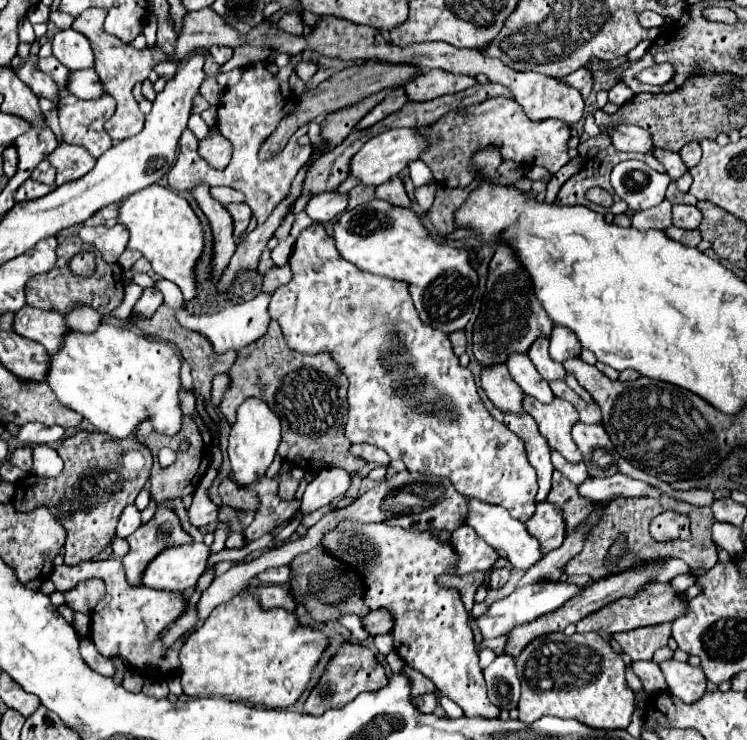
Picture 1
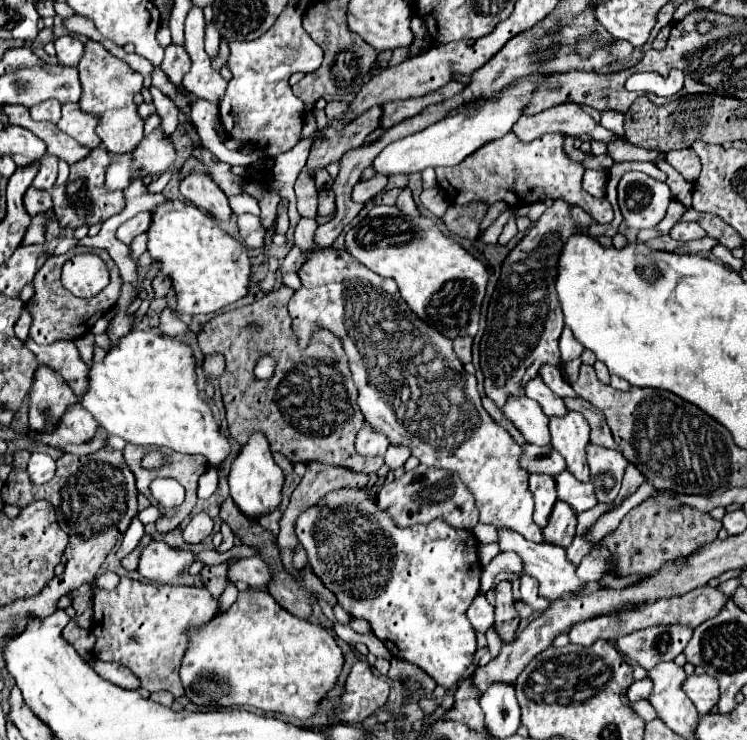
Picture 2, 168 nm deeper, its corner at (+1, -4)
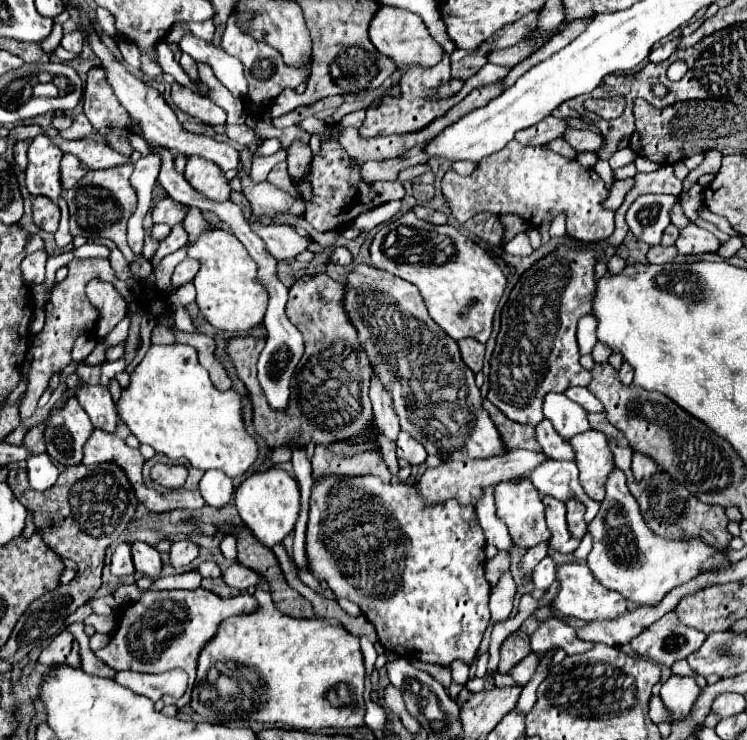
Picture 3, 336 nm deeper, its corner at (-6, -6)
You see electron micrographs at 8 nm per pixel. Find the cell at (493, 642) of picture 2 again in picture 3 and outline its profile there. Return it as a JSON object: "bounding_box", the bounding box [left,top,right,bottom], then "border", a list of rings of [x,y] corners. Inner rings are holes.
{"bounding_box":[495,653,539,688],"border":[[[530,653],[518,665],[516,665],[509,674],[495,675],[495,684],[499,687],[506,686],[503,681],[506,681],[506,678],[510,677],[515,683],[523,688],[535,674],[538,663],[539,657]],[[501,678],[503,678],[503,681],[500,683],[500,680],[502,680]]]}

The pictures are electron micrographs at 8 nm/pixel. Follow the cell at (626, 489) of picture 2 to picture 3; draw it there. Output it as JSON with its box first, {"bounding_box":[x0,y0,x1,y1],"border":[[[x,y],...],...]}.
{"bounding_box":[632,453,658,481],"border":[[[634,453],[634,459],[632,459],[632,473],[636,477],[636,481],[642,481],[642,479],[650,479],[654,473],[658,471],[656,463],[646,457],[644,453]]]}

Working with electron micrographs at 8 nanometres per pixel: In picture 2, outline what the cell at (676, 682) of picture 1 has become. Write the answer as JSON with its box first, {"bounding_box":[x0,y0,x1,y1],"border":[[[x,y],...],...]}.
{"bounding_box":[683,675,719,715],"border":[[[689,675],[683,681],[683,691],[701,715],[709,713],[719,701],[717,679],[713,679],[711,675]]]}

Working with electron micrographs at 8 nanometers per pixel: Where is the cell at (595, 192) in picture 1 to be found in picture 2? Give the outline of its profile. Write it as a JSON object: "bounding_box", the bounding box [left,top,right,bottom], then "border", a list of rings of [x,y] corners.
{"bounding_box":[437,131,611,223],"border":[[[509,131],[507,135],[485,143],[483,147],[479,147],[479,151],[471,153],[471,157],[463,159],[463,163],[455,167],[437,167],[437,183],[449,195],[449,199],[457,201],[459,205],[469,201],[485,201],[489,205],[495,201],[505,201],[507,205],[513,205],[511,193],[515,195],[519,205],[531,205],[535,201],[543,201],[545,197],[561,197],[569,205],[583,207],[599,223],[611,223],[611,203],[605,197],[597,199],[583,191],[581,177],[585,169],[581,163],[575,163],[567,157],[567,153],[563,151],[563,141],[563,135],[549,133],[531,143],[523,143],[513,131]]]}

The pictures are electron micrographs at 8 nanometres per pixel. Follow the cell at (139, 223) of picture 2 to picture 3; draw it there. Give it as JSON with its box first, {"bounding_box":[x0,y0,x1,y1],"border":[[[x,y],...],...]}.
{"bounding_box":[152,197,188,227],"border":[[[166,197],[154,205],[152,219],[154,219],[154,223],[166,223],[166,225],[174,227],[176,223],[180,223],[186,217],[186,211],[188,211],[186,205],[176,203],[174,199]]]}

